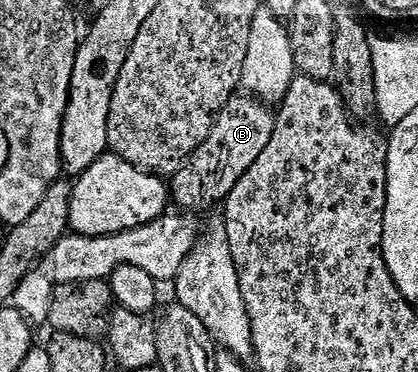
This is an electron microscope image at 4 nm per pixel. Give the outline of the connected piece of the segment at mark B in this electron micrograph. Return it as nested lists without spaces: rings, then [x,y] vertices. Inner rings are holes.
[[[253,95],[231,97],[218,120],[214,122],[208,139],[204,139],[202,146],[190,156],[189,161],[183,164],[182,170],[173,174],[168,185],[173,204],[175,201],[180,207],[179,210],[190,211],[186,209],[202,209],[205,205],[216,204],[217,201],[218,204],[225,202],[226,196],[232,191],[232,187],[236,187],[236,183],[240,183],[240,179],[244,179],[248,167],[252,167],[252,163],[256,163],[256,159],[260,159],[264,147],[268,147],[268,143],[272,140],[272,131],[275,127],[276,113],[267,102]]]

